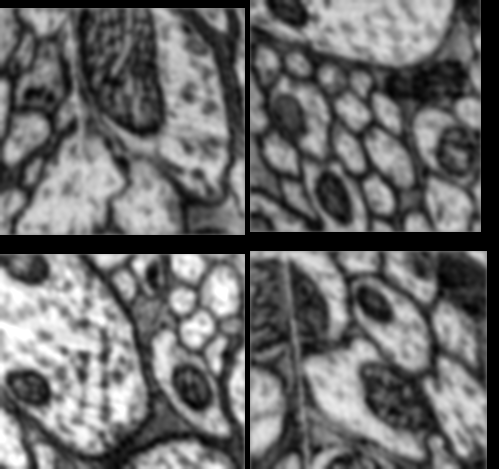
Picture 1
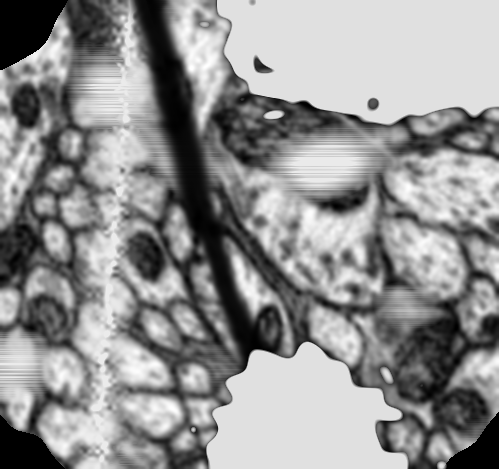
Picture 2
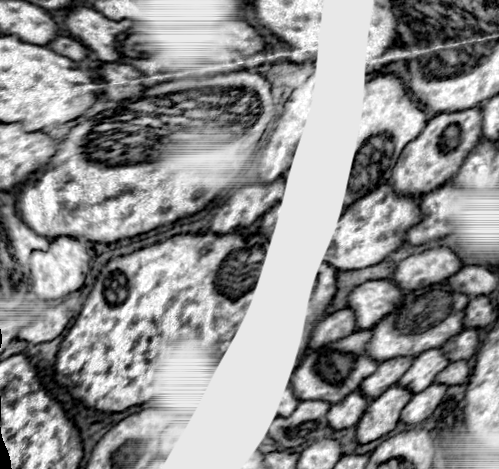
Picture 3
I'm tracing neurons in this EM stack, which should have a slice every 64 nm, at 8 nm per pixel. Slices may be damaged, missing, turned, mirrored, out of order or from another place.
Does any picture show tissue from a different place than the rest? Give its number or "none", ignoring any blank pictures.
none

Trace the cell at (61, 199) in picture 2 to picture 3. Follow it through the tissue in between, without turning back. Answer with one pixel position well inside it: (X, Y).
(426, 366)

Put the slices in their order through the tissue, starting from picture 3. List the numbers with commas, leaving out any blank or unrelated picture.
3, 1, 2

